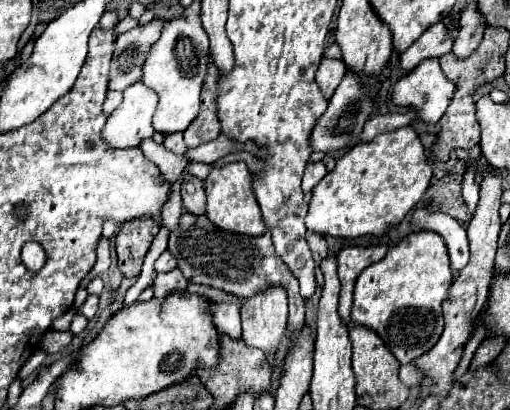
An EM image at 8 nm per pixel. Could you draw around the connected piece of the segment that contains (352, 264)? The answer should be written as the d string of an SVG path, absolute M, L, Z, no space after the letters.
M348 246L348 248L342 248L338 252L338 278L340 278L340 284L342 284L338 314L340 314L340 318L346 326L352 322L350 320L352 292L354 292L354 284L356 284L358 274L364 268L368 268L370 264L382 260L386 250L388 250L386 246L368 246L368 248Z

